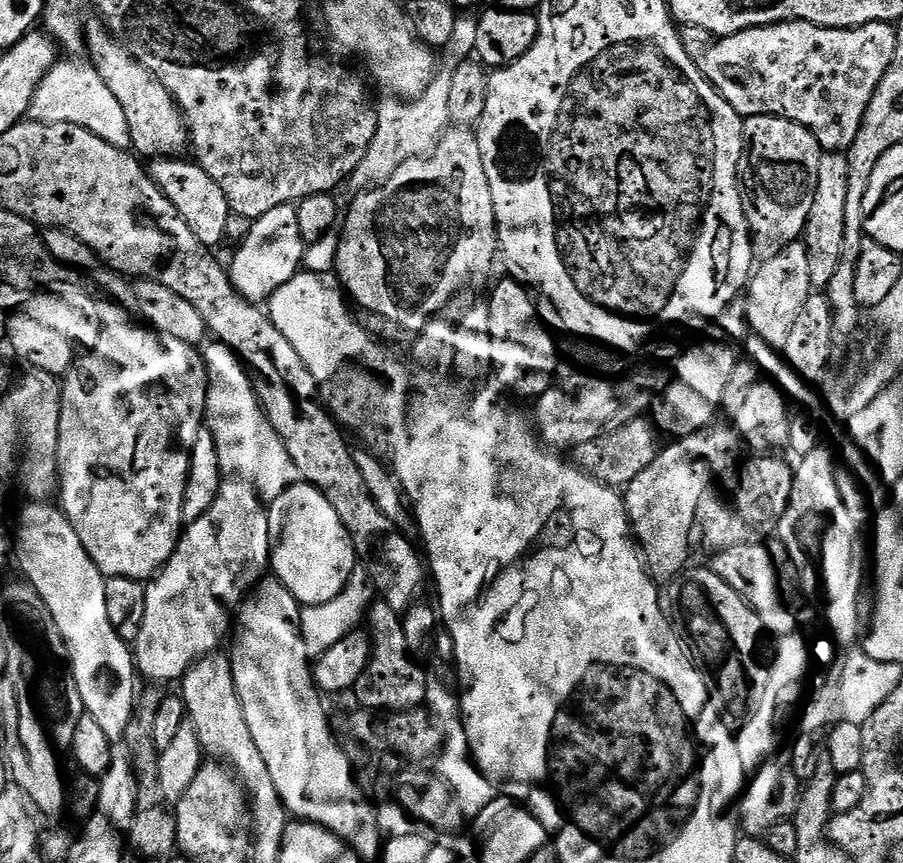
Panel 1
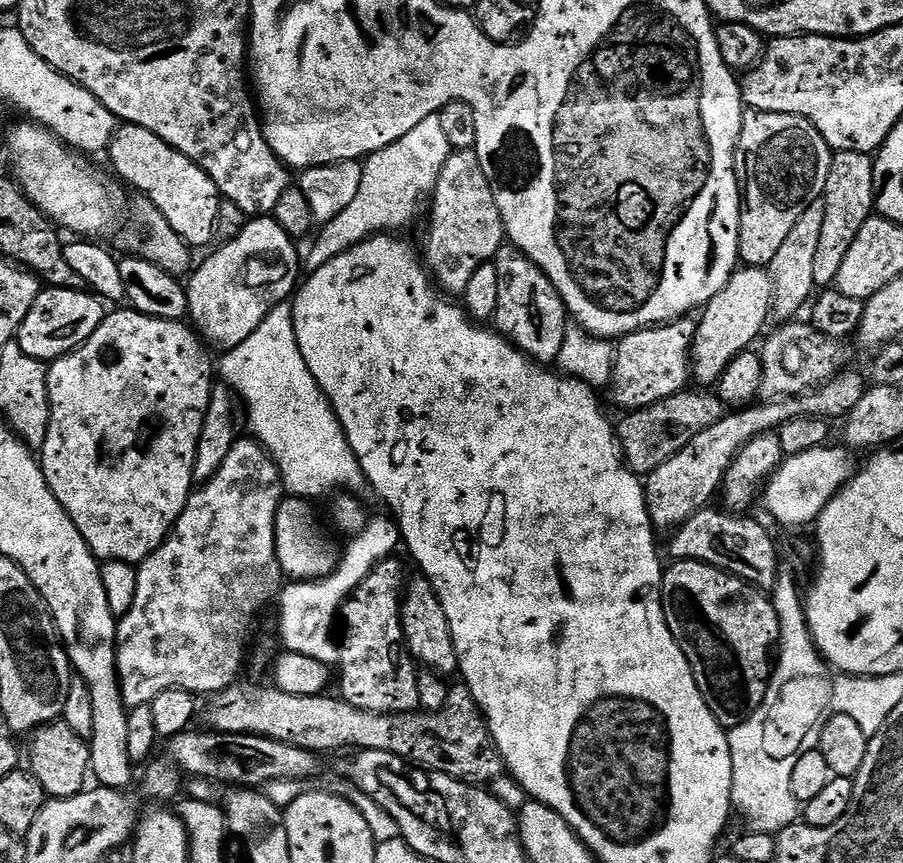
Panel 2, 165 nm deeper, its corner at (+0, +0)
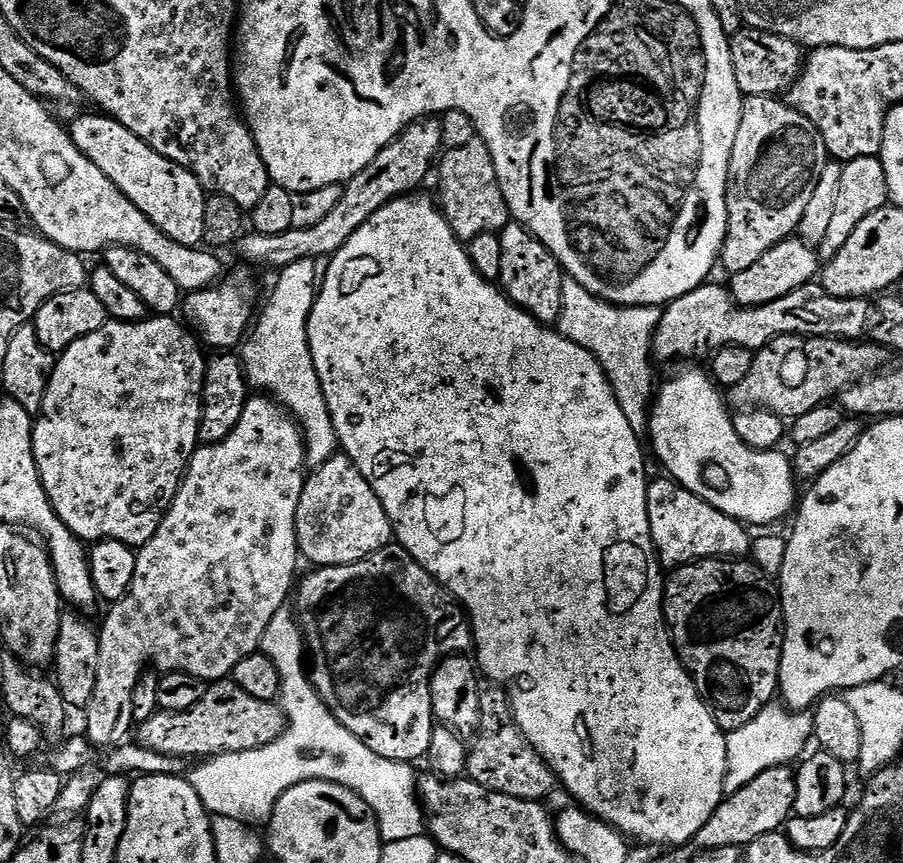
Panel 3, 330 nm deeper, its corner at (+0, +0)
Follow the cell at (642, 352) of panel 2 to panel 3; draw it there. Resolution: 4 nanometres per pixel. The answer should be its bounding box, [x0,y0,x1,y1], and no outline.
[651,282,870,364]

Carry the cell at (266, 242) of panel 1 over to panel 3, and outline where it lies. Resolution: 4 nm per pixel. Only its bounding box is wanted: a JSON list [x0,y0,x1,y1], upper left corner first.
[182,268,256,350]

